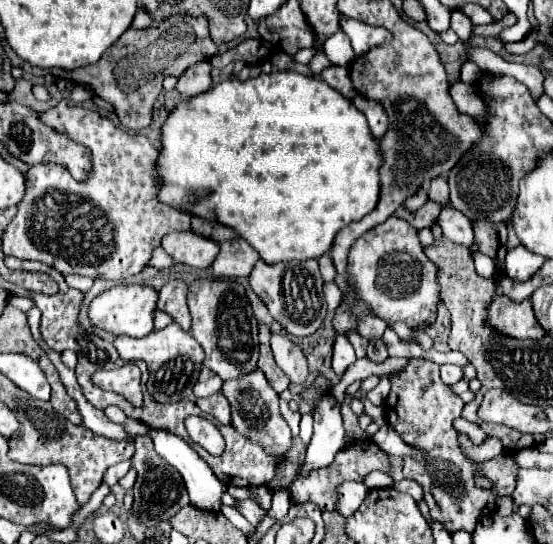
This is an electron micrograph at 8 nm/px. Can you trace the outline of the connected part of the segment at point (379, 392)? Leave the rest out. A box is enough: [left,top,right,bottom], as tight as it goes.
[366,376,390,406]

